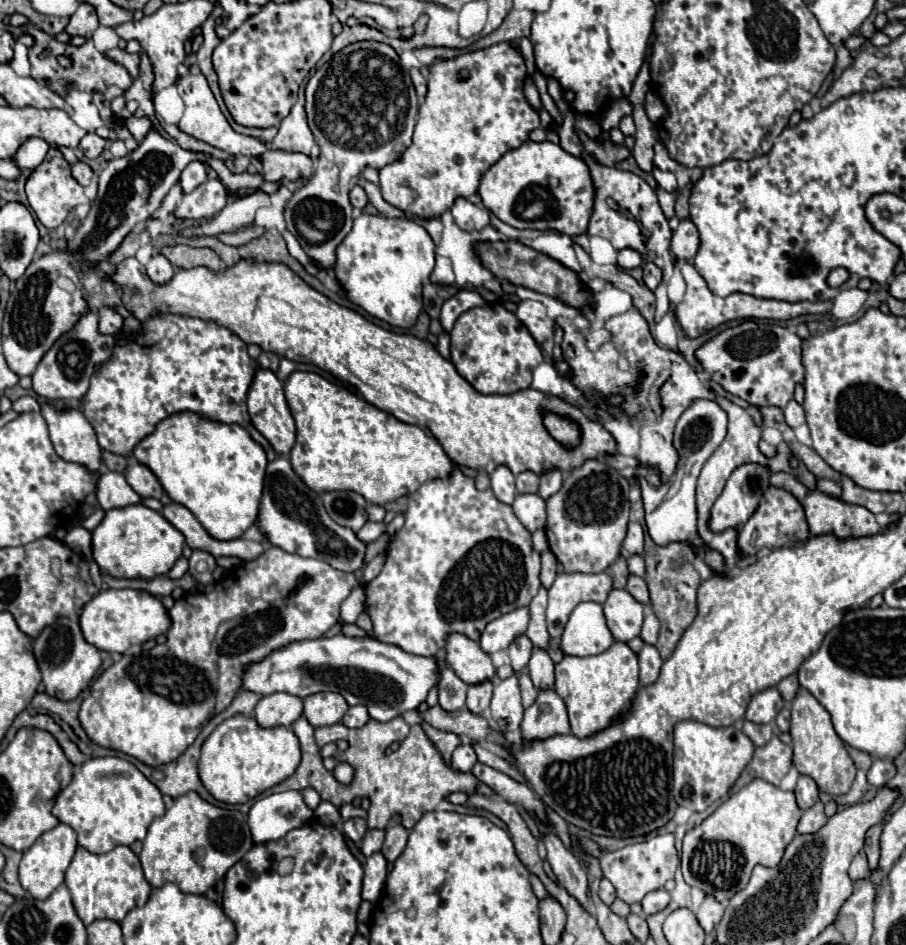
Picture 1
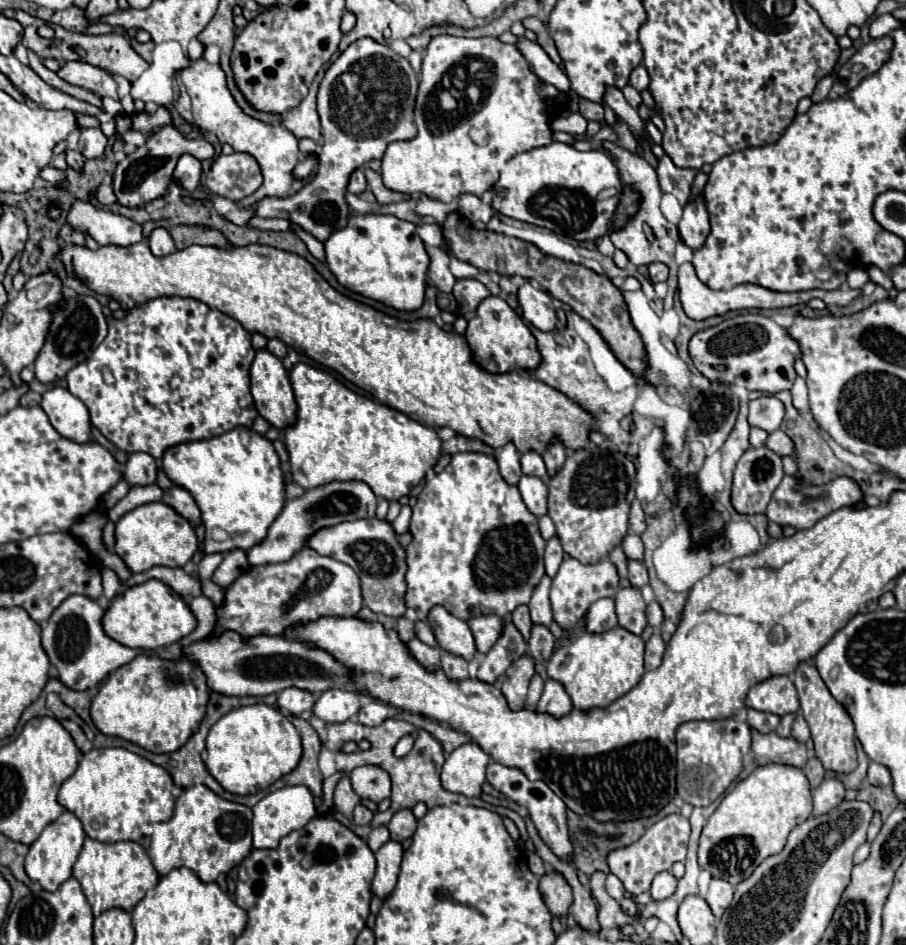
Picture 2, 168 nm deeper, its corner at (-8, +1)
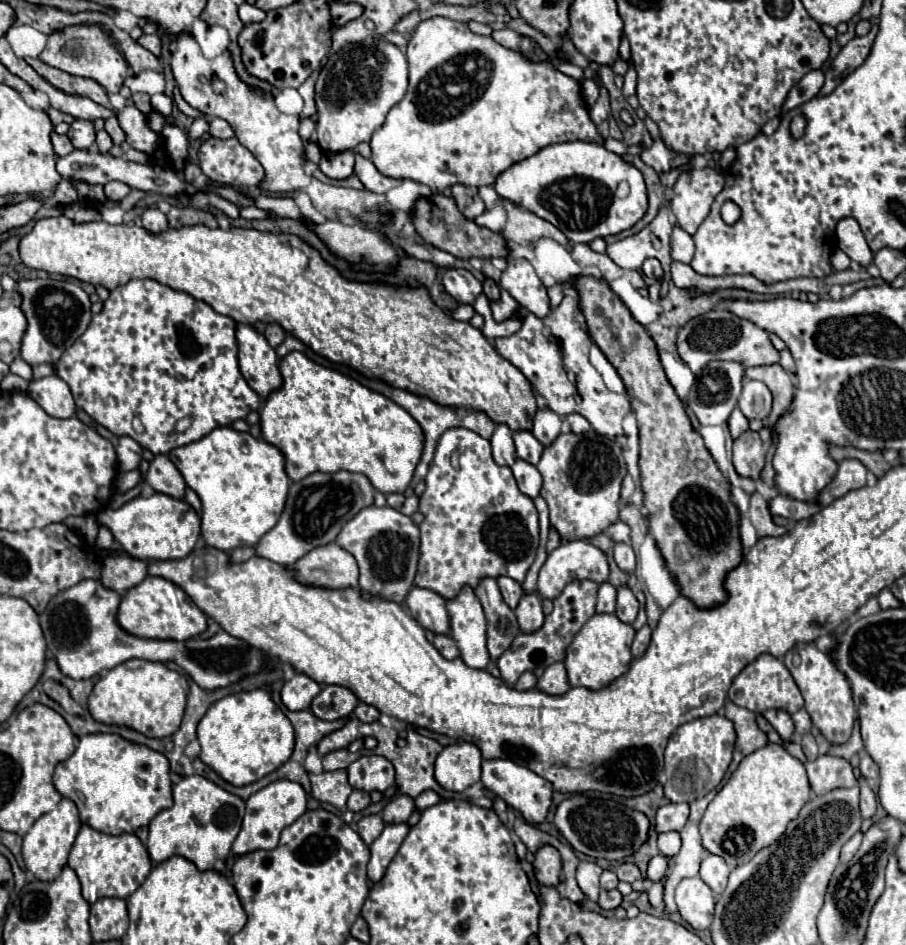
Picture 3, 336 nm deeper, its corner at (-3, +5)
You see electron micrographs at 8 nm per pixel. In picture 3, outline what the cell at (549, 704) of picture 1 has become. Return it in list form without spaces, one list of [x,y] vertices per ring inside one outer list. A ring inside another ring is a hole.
[[[553,663],[551,667],[545,669],[543,677],[537,681],[537,687],[543,687],[543,691],[551,691],[551,695],[563,695],[563,691],[567,691],[569,681],[567,681],[567,673],[565,673],[565,665]]]

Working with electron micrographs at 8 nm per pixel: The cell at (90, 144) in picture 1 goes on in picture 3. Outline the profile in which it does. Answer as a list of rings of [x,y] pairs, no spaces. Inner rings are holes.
[[[75,119],[69,127],[67,137],[71,139],[75,149],[89,149],[95,143],[95,129],[91,121],[85,119]]]

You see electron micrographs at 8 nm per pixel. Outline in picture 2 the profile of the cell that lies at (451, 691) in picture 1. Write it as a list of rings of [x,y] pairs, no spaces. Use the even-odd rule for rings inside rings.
[[[444,653],[442,655],[442,671],[450,681],[464,681],[468,679],[468,663],[456,655]]]

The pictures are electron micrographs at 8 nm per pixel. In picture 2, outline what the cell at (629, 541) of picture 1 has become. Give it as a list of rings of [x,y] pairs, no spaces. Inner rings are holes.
[[[638,499],[632,503],[632,509],[630,509],[630,531],[636,533],[636,535],[642,535],[646,531],[644,513],[642,513],[642,507],[640,507]]]

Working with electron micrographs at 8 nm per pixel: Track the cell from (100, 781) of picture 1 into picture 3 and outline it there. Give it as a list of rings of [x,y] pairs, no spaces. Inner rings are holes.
[[[115,733],[81,737],[75,753],[55,767],[53,783],[63,797],[75,801],[83,823],[107,835],[135,833],[173,803],[167,757]]]

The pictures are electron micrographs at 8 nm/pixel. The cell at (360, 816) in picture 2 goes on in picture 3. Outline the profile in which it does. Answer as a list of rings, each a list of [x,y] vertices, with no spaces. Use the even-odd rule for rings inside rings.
[[[355,789],[355,791],[349,795],[347,809],[349,809],[349,811],[361,811],[361,809],[365,809],[369,803],[371,803],[369,793],[367,793],[367,791],[357,791],[357,789]]]

